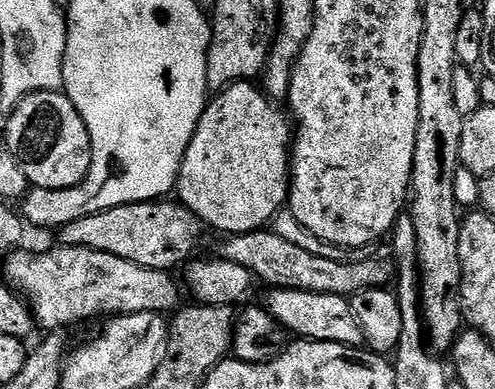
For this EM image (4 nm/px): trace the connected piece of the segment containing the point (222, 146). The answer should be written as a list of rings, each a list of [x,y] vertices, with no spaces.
[[[249,81],[234,82],[214,98],[217,99],[214,103],[212,100],[206,106],[191,137],[191,145],[187,145],[175,188],[182,207],[196,215],[206,228],[225,231],[226,236],[246,235],[268,228],[281,214],[289,197],[291,119],[284,110],[273,108],[276,106],[260,86],[253,86],[257,85]]]

